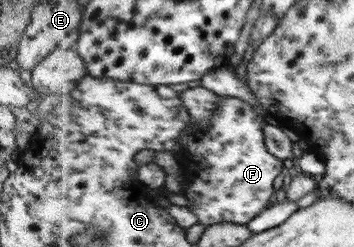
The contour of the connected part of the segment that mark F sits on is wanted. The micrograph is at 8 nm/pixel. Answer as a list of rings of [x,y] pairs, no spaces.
[[[225,97],[213,111],[207,128],[196,123],[192,118],[178,141],[200,167],[198,173],[192,173],[192,181],[181,194],[189,200],[188,208],[202,225],[247,225],[270,205],[276,191],[274,183],[280,173],[286,173],[283,159],[275,156],[267,145],[263,128],[266,121],[246,100]]]

